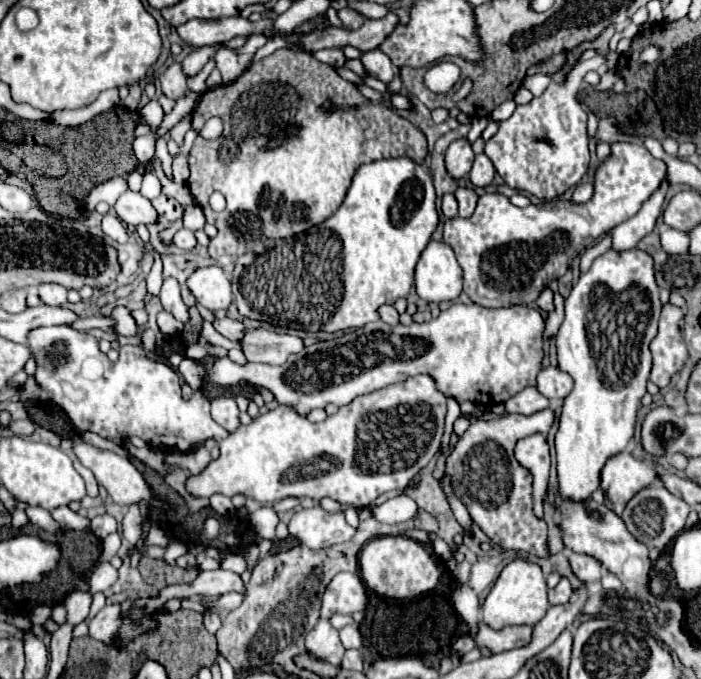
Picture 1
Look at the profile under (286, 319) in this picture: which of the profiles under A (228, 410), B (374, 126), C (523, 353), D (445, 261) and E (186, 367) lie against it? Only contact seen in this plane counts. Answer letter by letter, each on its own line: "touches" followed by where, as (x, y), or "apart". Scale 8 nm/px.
A: apart
B: touches (347, 191)
C: touches (361, 326)
D: touches (418, 260)
E: apart

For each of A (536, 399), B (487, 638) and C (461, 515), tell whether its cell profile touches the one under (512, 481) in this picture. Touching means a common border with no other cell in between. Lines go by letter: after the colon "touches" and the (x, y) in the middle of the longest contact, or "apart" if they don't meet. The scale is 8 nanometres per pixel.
A: touches (526, 414)
B: apart
C: touches (459, 499)

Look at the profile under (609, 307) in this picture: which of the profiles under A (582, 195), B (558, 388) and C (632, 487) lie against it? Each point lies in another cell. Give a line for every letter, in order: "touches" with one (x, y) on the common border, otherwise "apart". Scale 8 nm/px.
A: apart
B: touches (569, 376)
C: touches (605, 464)

